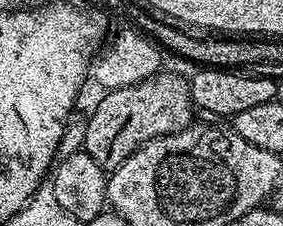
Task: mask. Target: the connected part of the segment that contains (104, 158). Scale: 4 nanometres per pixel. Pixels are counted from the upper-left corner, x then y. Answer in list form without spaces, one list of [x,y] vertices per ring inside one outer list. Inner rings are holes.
[[[159,70],[154,75],[125,88],[103,93],[96,109],[88,116],[86,138],[82,150],[106,170],[117,168],[130,154],[159,136],[180,132],[193,123],[192,90],[187,79],[176,72]]]

